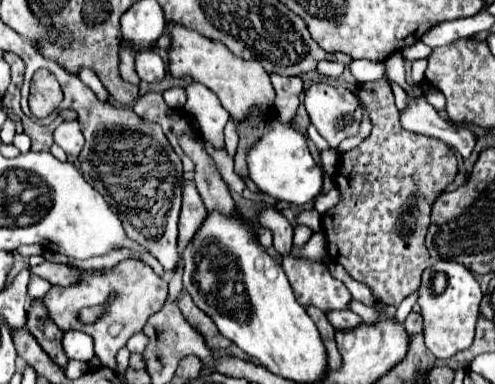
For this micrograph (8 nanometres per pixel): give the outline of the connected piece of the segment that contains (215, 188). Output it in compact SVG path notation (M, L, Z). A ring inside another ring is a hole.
M180 136L180 146L182 150L192 158L192 162L196 164L196 188L204 200L206 210L222 210L222 214L234 214L236 204L232 200L232 194L228 190L228 186L224 184L224 180L220 178L212 158L204 152L202 142L194 142L188 136Z

